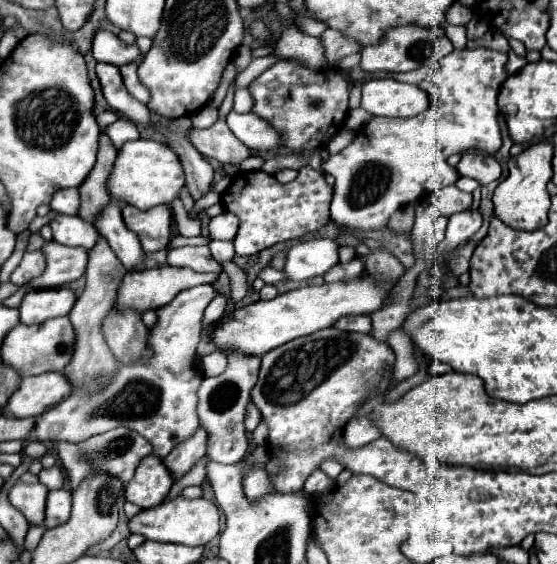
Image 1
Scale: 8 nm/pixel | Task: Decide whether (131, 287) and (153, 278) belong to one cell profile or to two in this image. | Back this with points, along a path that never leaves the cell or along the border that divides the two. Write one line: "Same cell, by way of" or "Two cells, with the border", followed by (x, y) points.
Same cell, by way of (138, 290)

